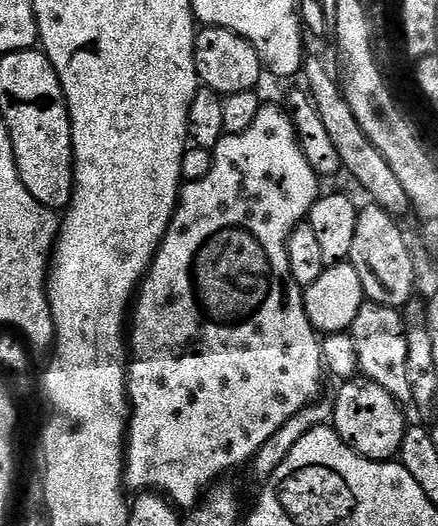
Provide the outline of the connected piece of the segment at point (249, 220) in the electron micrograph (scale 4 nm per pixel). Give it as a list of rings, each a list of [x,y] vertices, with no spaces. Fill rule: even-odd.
[[[266,103],[259,114],[255,114],[255,122],[251,122],[250,128],[243,130],[243,134],[225,135],[216,148],[212,149],[212,153],[213,165],[207,178],[190,180],[182,187],[177,212],[169,223],[157,257],[135,297],[135,311],[127,332],[127,344],[131,349],[131,359],[127,364],[127,391],[131,411],[125,454],[125,483],[130,489],[156,490],[181,510],[198,507],[211,485],[224,477],[221,476],[224,472],[229,472],[240,464],[248,465],[259,446],[263,446],[263,442],[267,442],[267,438],[271,438],[271,434],[275,434],[283,422],[295,418],[299,410],[318,399],[317,391],[321,388],[321,376],[323,377],[319,333],[307,318],[303,290],[293,280],[285,245],[289,235],[308,217],[311,206],[323,192],[317,172],[311,170],[311,162],[303,158],[293,117],[284,107],[276,108],[275,105]]]

